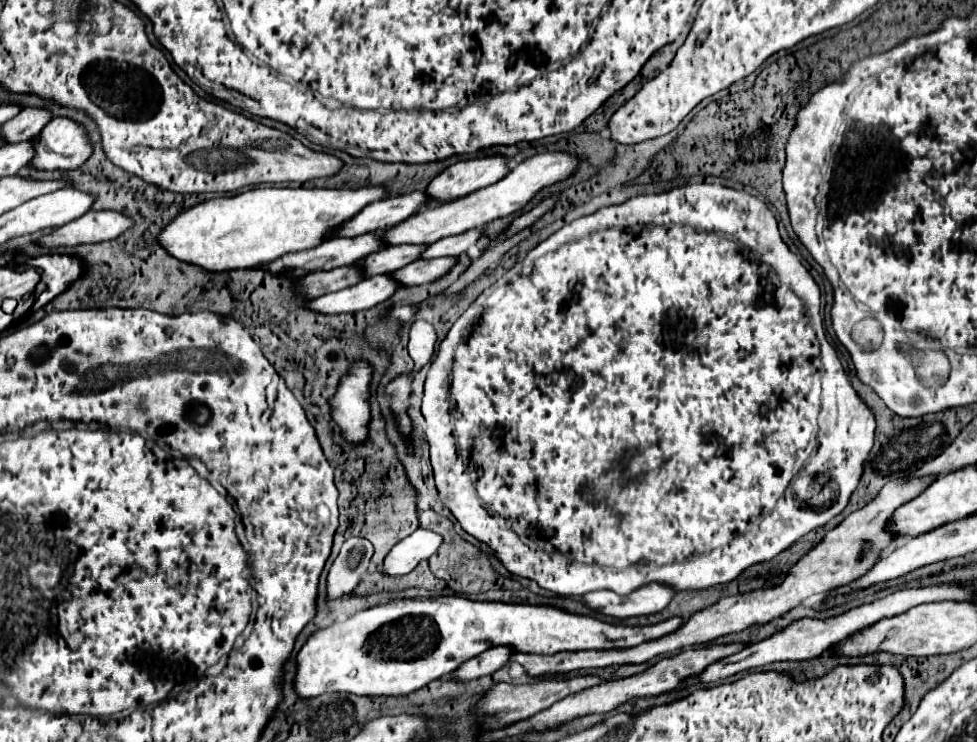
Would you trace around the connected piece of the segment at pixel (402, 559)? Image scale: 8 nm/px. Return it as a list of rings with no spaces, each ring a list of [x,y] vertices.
[[[417,529],[409,537],[401,539],[385,557],[381,565],[381,573],[399,577],[411,573],[419,561],[429,559],[439,549],[439,535],[433,535],[433,531]]]

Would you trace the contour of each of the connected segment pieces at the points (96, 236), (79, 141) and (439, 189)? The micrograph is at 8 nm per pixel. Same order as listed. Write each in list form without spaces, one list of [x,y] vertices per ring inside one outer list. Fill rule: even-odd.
[[[87,211],[83,217],[57,227],[49,235],[41,235],[35,243],[45,249],[77,247],[83,243],[101,243],[115,239],[119,233],[131,227],[131,219],[117,211]]]
[[[51,119],[35,137],[35,155],[29,165],[37,171],[71,171],[91,155],[85,129],[71,119]]]
[[[501,155],[459,161],[437,175],[425,191],[431,201],[453,201],[497,183],[503,175],[507,175],[507,163]]]

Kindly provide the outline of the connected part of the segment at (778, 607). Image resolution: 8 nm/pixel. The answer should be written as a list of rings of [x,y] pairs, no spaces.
[[[897,479],[893,483],[887,483],[869,505],[851,513],[833,531],[829,531],[809,553],[805,553],[789,569],[789,573],[781,585],[749,591],[749,593],[735,595],[735,597],[725,597],[717,605],[691,615],[679,631],[665,635],[663,639],[655,639],[651,643],[641,643],[639,647],[631,647],[627,651],[575,651],[575,653],[559,653],[559,655],[511,655],[509,663],[521,663],[525,667],[527,675],[533,679],[539,679],[545,675],[571,673],[571,671],[579,671],[579,669],[639,665],[639,663],[647,663],[665,653],[673,653],[673,651],[681,651],[681,649],[685,651],[693,645],[713,643],[719,637],[725,637],[731,633],[741,633],[753,625],[765,625],[773,619],[783,617],[793,607],[801,605],[807,597],[817,595],[817,593],[827,593],[827,591],[841,587],[843,583],[851,583],[851,579],[863,575],[863,571],[867,571],[867,567],[871,567],[871,563],[875,559],[879,559],[879,555],[891,545],[891,539],[887,539],[887,533],[883,533],[883,527],[887,525],[891,511],[895,511],[895,507],[901,507],[903,503],[907,503],[907,499],[915,499],[915,495],[919,495],[919,491],[923,491],[923,487],[927,487],[929,483],[931,483],[931,479],[911,479],[911,481]]]

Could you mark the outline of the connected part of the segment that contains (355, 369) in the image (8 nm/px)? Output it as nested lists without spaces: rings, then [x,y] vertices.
[[[357,361],[351,365],[349,373],[341,379],[341,385],[335,397],[329,401],[333,409],[333,419],[343,431],[343,439],[349,443],[361,443],[369,439],[367,423],[369,423],[369,381],[371,381],[371,365],[365,361]]]

